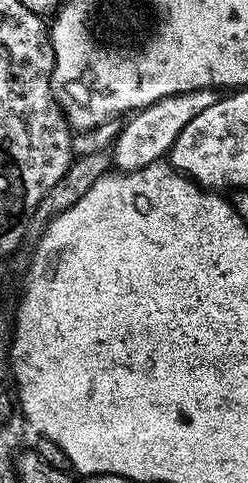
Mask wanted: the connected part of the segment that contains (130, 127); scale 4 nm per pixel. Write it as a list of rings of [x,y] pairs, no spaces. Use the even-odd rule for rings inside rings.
[[[211,88],[184,92],[178,96],[168,96],[159,102],[155,102],[147,108],[134,112],[120,125],[116,139],[111,144],[112,163],[122,172],[134,172],[143,170],[147,166],[158,163],[172,148],[175,138],[207,106],[211,106],[219,98],[218,93]]]

